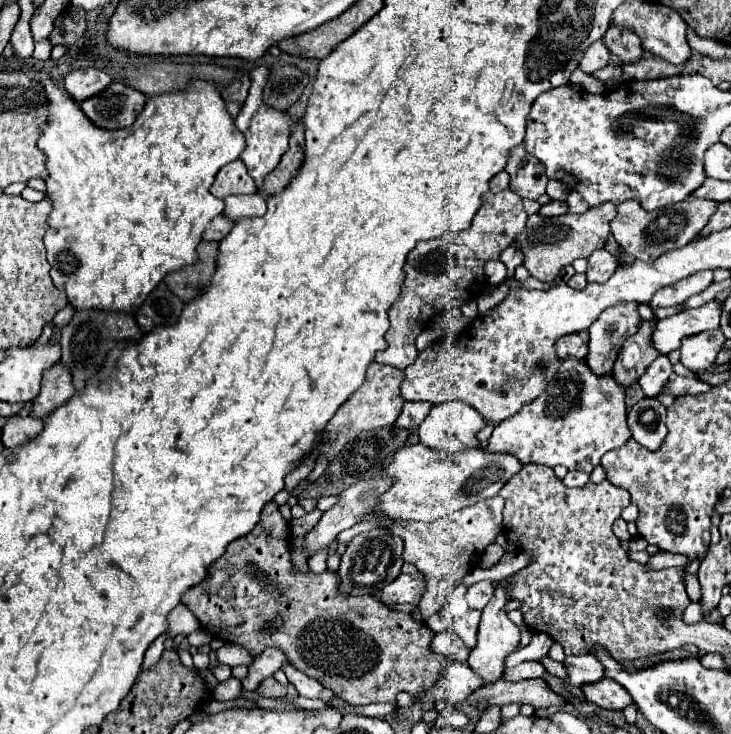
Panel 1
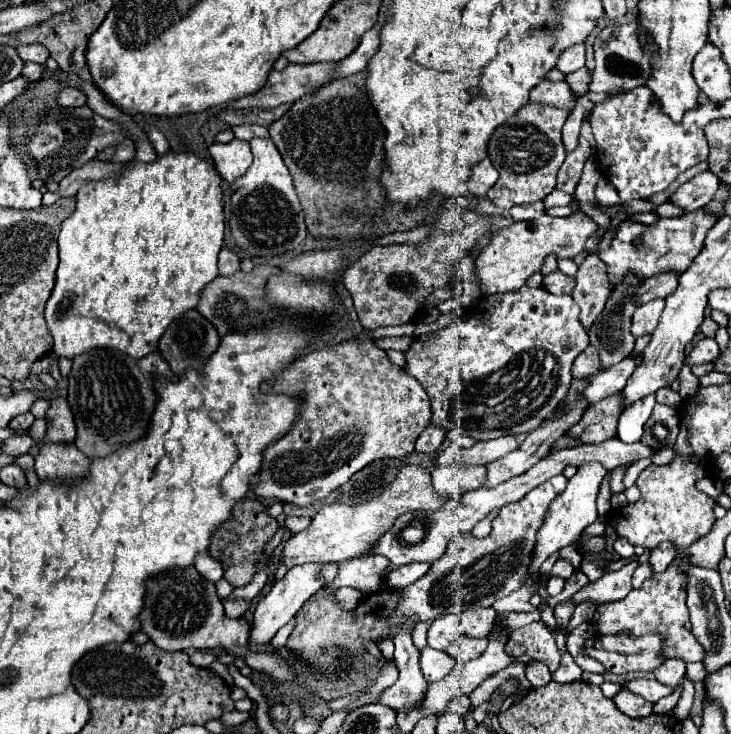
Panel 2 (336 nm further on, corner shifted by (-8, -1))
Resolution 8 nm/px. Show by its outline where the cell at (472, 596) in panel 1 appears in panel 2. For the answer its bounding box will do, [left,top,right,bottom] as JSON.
[461,608,495,638]

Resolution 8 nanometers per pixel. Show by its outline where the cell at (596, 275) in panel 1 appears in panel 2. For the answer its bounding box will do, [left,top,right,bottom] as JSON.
[573,254,611,328]

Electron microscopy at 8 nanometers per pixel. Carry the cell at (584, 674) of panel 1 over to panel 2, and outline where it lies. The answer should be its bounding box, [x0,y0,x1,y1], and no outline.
[625,678,673,704]

